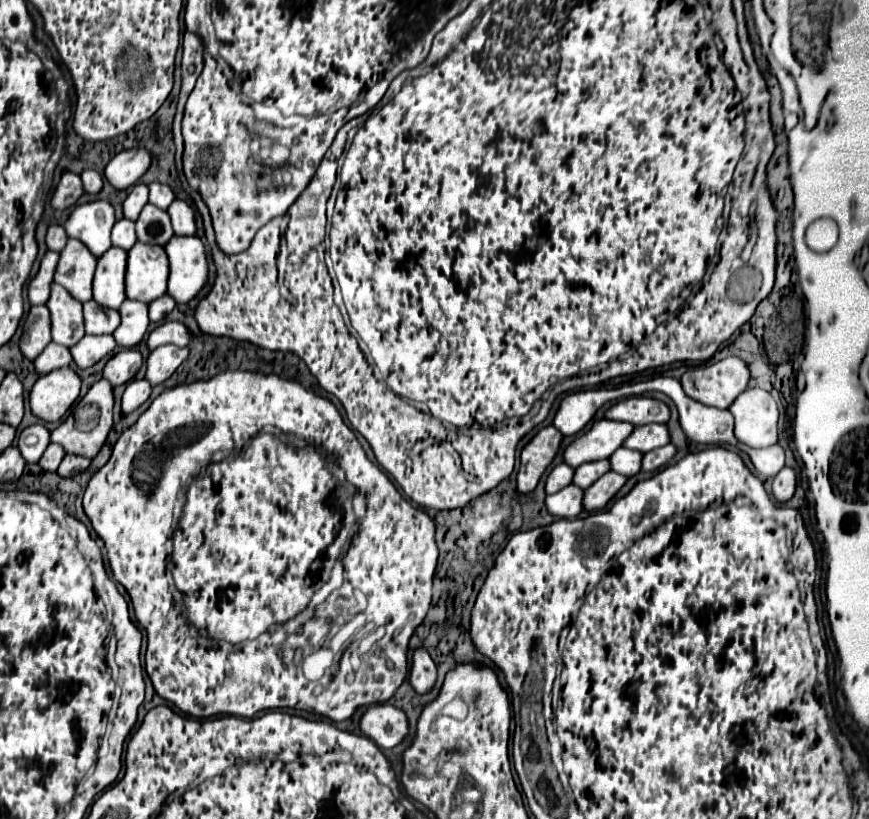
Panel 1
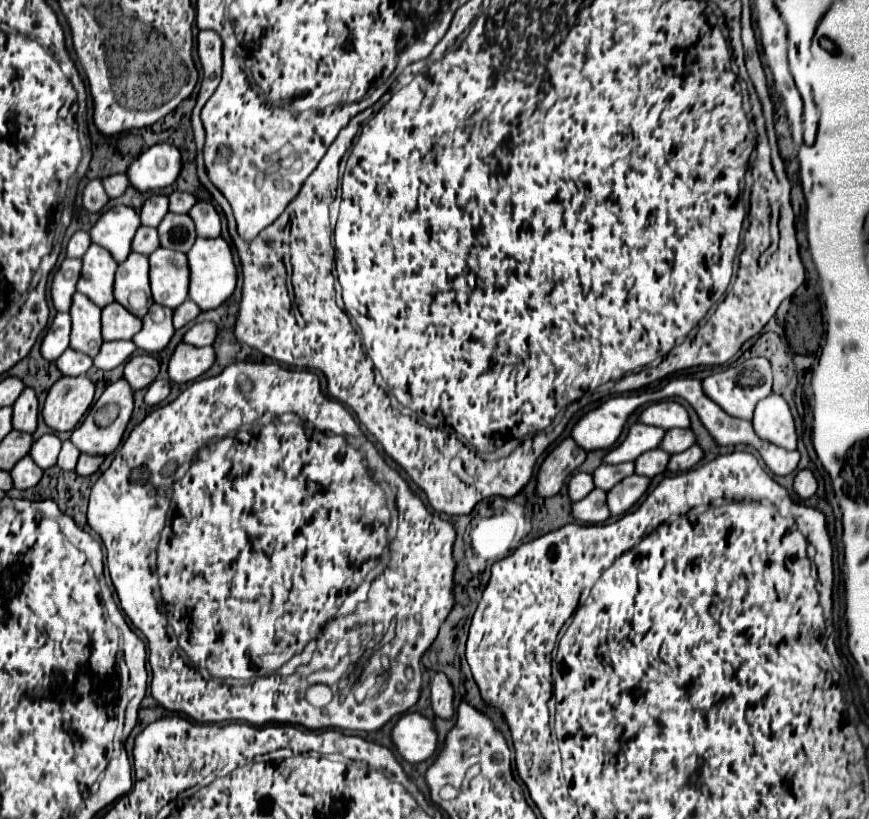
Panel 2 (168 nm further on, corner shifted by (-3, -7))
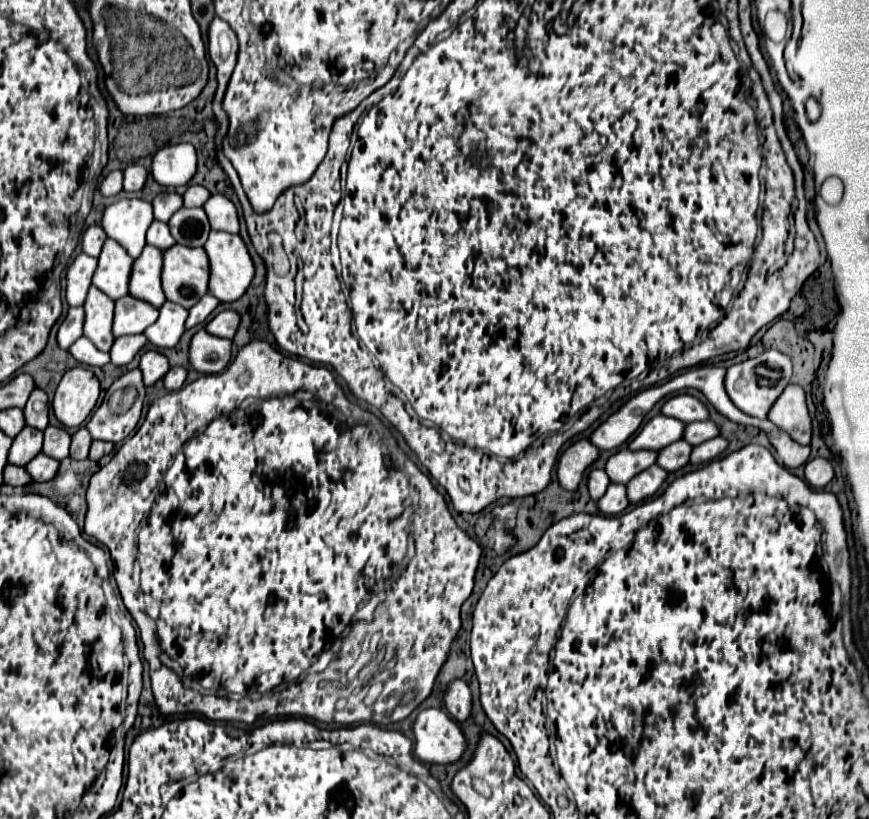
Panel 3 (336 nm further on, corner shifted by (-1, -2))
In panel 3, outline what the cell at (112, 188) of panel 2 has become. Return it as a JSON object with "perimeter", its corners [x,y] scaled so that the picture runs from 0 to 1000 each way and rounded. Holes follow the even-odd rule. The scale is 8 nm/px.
{"perimeter":[[[150,201],[143,206],[143,233],[161,233],[170,216],[170,206],[161,201]]]}

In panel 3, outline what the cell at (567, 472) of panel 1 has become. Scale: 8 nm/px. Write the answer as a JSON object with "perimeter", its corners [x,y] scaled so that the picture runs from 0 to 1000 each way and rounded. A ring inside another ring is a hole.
{"perimeter":[[[681,573],[681,575],[677,578],[677,587],[674,587],[674,595],[677,595],[679,607],[681,607],[684,612],[690,609],[690,607],[695,604],[700,590],[702,590],[702,585],[700,585],[700,580],[697,580],[693,573]]]}

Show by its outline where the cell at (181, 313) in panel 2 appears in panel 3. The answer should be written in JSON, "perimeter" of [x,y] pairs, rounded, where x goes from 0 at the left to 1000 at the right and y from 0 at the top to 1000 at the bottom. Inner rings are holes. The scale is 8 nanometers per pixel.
{"perimeter":[[[242,358],[239,360],[235,360],[223,375],[219,375],[216,377],[216,387],[214,387],[214,402],[219,402],[219,399],[223,399],[223,397],[228,397],[228,394],[235,394],[239,387],[242,387],[242,382],[251,375],[251,365],[249,363],[244,363]]]}

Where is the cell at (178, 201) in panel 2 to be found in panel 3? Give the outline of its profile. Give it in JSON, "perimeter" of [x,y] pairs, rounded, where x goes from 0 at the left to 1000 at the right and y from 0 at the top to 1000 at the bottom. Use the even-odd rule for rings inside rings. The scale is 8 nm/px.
{"perimeter":[[[219,226],[214,228],[209,241],[212,241],[212,253],[232,253],[235,245],[242,241],[242,236],[230,226]]]}

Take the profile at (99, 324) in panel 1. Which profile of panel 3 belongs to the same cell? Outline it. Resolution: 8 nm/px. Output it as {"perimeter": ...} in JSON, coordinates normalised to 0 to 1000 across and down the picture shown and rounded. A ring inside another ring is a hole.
{"perimeter":[[[145,360],[131,370],[131,397],[129,397],[131,411],[166,407],[166,402],[175,397],[180,389],[182,377],[177,377],[168,368]]]}

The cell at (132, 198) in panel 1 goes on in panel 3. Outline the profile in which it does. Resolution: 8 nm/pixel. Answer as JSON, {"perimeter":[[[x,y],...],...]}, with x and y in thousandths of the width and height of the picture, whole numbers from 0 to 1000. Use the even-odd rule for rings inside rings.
{"perimeter":[[[189,233],[182,236],[175,245],[175,255],[177,255],[177,267],[182,270],[193,270],[198,265],[200,258],[205,258],[209,253],[209,238],[203,233]]]}

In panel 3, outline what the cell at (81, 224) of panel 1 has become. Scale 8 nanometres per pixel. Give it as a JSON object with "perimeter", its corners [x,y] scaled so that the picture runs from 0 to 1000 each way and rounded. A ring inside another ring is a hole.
{"perimeter":[[[138,243],[122,253],[117,263],[117,280],[154,316],[168,299],[168,280],[175,272],[175,250],[163,243]]]}

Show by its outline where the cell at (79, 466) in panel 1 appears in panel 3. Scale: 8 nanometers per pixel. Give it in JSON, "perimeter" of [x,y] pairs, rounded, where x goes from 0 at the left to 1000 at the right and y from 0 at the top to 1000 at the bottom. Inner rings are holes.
{"perimeter":[[[106,538],[106,543],[104,543],[104,553],[101,553],[101,560],[104,560],[104,563],[113,563],[113,560],[120,558],[122,553],[127,553],[129,548],[131,548],[131,541]]]}

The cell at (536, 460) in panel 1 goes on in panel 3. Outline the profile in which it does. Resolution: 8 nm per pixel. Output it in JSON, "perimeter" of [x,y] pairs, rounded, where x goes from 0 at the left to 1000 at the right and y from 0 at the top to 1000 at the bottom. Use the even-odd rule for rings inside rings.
{"perimeter":[[[677,536],[658,541],[640,565],[640,580],[644,595],[661,600],[670,587],[670,582],[674,580],[674,573],[688,560],[688,556],[690,551]]]}

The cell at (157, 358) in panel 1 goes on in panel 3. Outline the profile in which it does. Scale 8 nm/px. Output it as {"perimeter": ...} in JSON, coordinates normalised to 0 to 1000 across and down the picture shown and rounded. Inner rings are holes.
{"perimeter":[[[228,404],[219,414],[216,424],[216,448],[228,455],[251,455],[265,441],[265,414],[246,411],[237,404]]]}

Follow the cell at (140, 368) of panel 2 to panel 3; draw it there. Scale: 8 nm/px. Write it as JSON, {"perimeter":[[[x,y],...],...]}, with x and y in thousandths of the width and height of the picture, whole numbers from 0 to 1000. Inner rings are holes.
{"perimeter":[[[168,429],[161,436],[161,453],[166,470],[177,470],[182,463],[186,463],[193,455],[193,451],[196,451],[193,438],[182,429]]]}

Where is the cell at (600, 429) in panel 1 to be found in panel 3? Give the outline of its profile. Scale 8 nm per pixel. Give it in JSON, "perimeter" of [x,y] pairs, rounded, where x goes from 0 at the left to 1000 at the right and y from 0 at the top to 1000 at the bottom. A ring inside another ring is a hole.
{"perimeter":[[[755,507],[750,509],[723,541],[723,548],[727,551],[736,551],[736,548],[762,548],[780,536],[785,536],[785,526],[787,526],[787,516],[773,509],[764,509],[764,507]]]}

